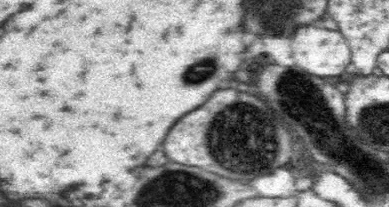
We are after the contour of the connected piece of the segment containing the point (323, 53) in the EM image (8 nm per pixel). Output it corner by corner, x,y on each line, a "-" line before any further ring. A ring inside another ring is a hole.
319,25
297,27
292,35
294,63
310,75
334,77
342,81
346,67
352,62
352,52
347,40
338,30

